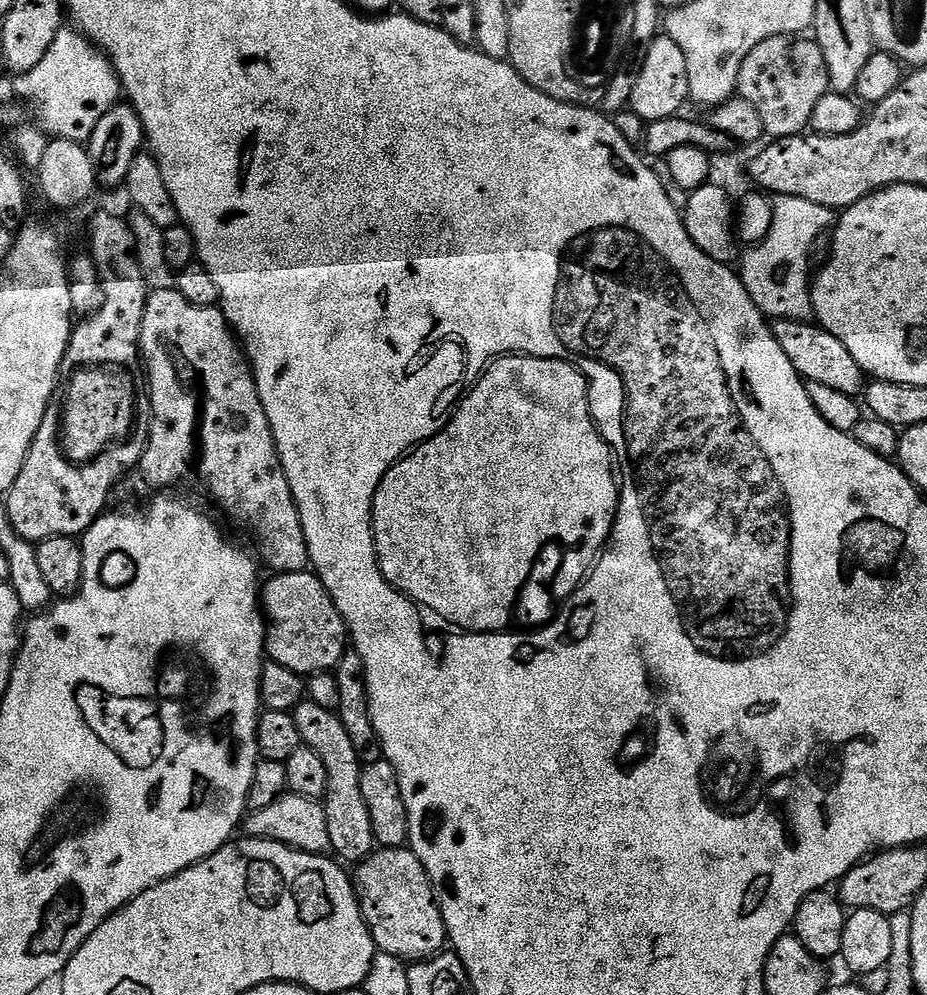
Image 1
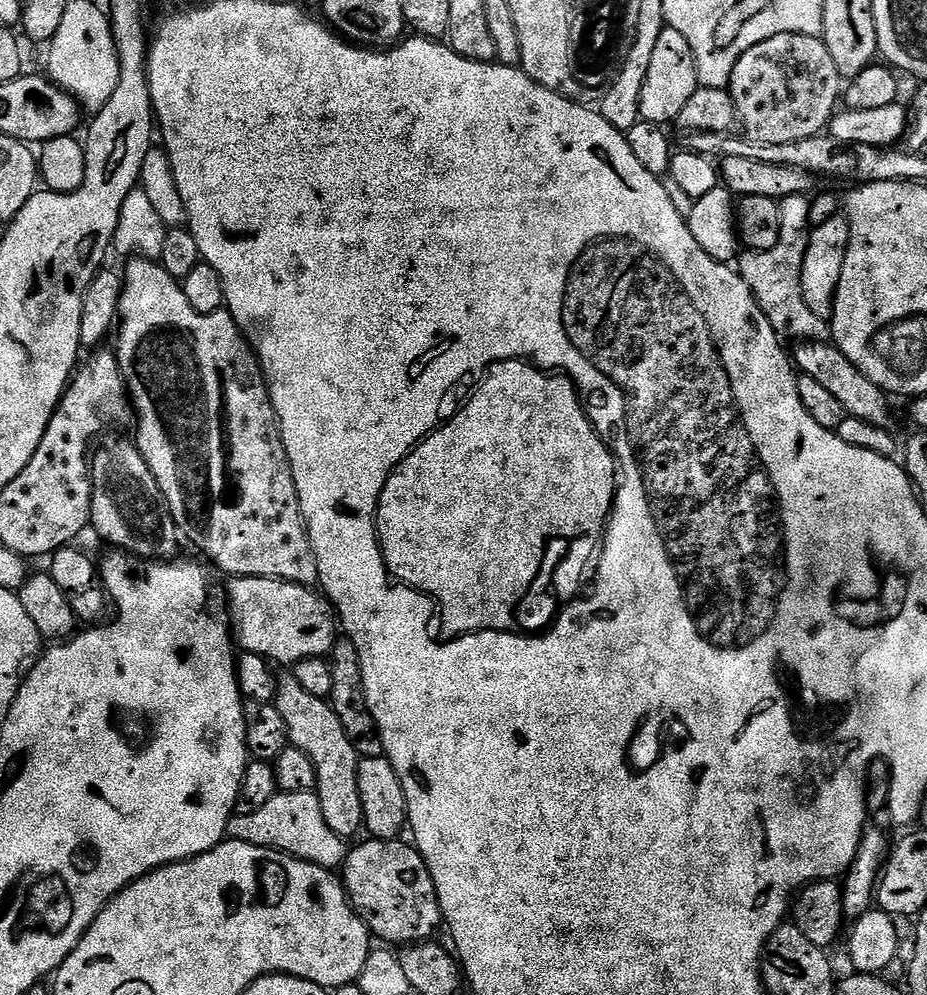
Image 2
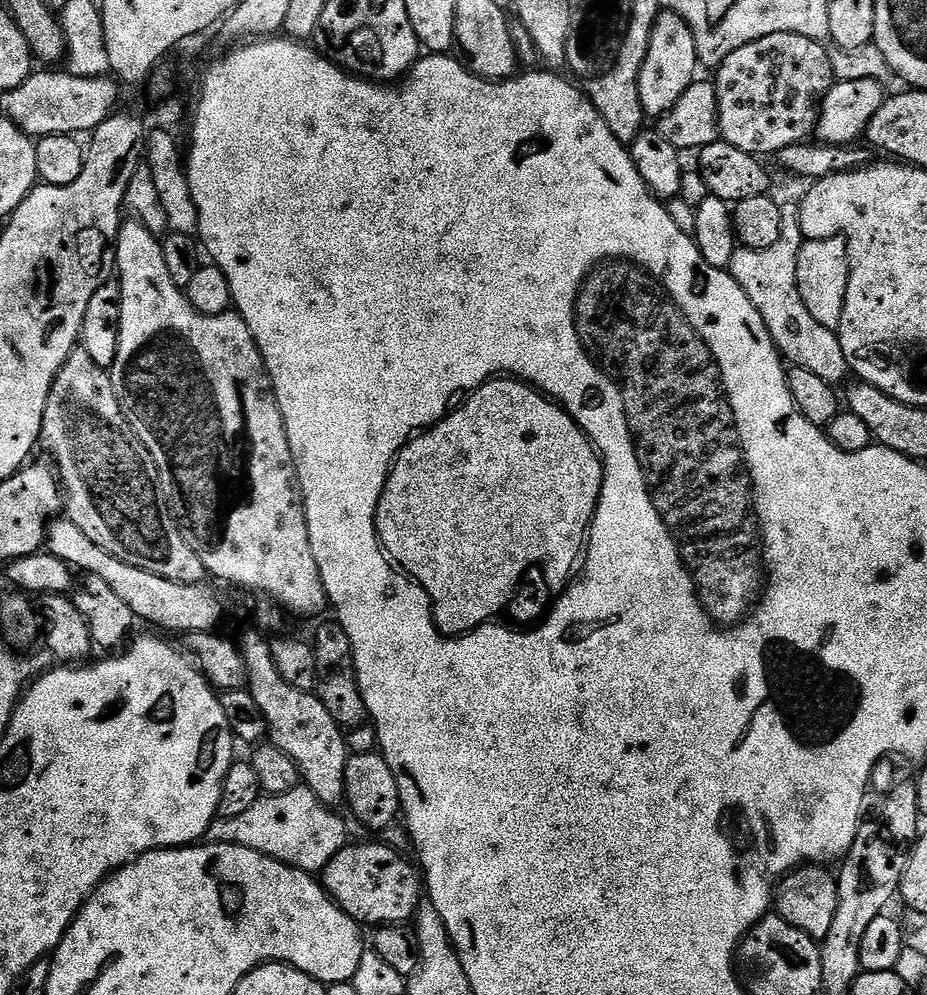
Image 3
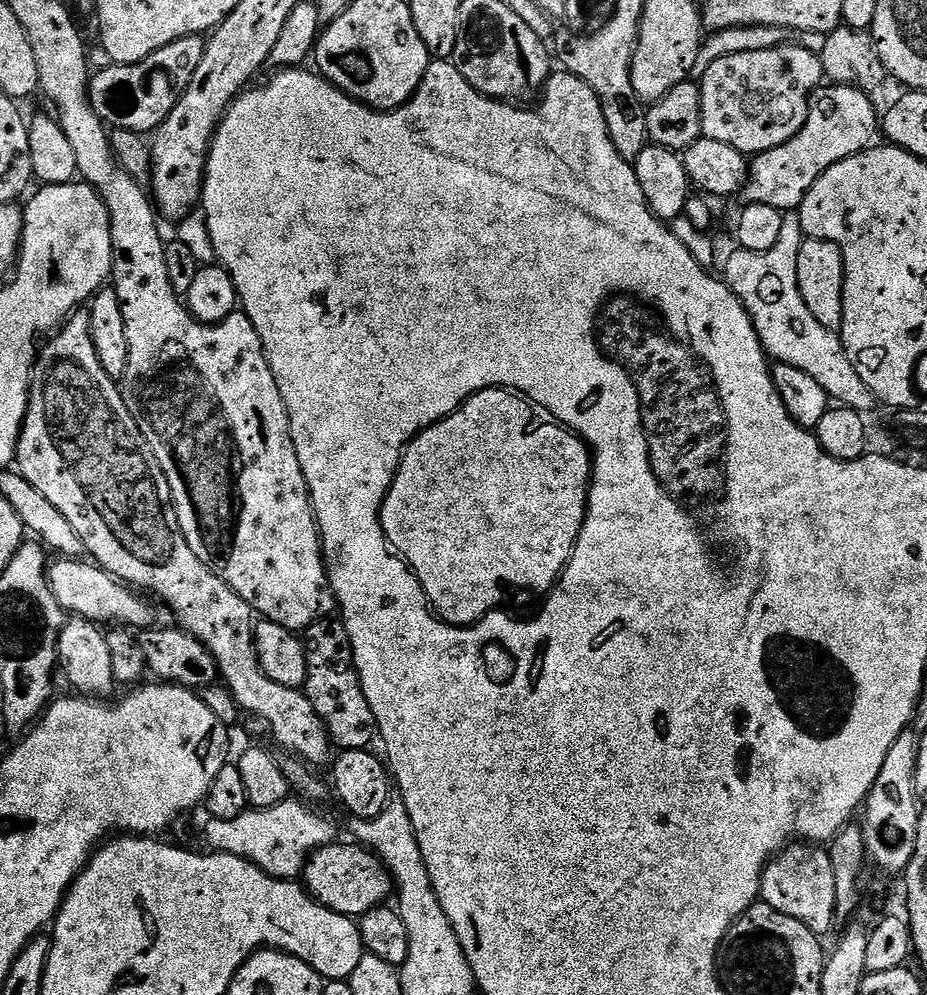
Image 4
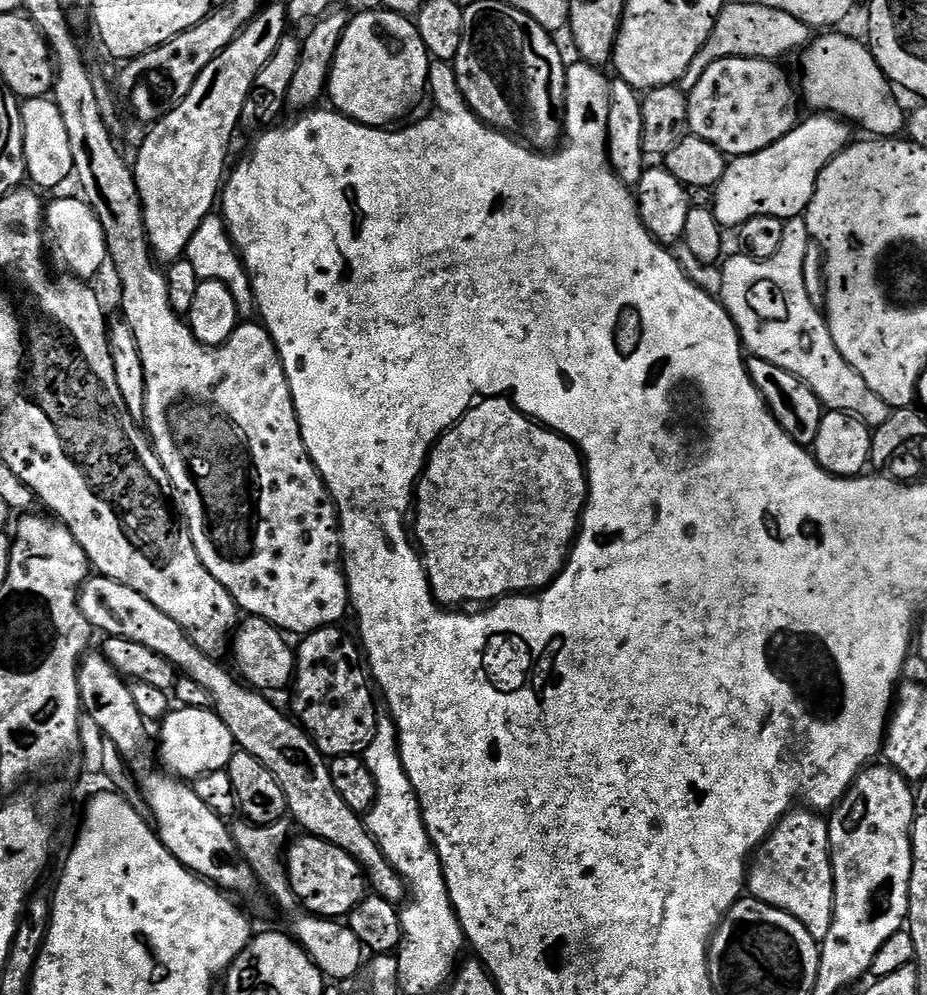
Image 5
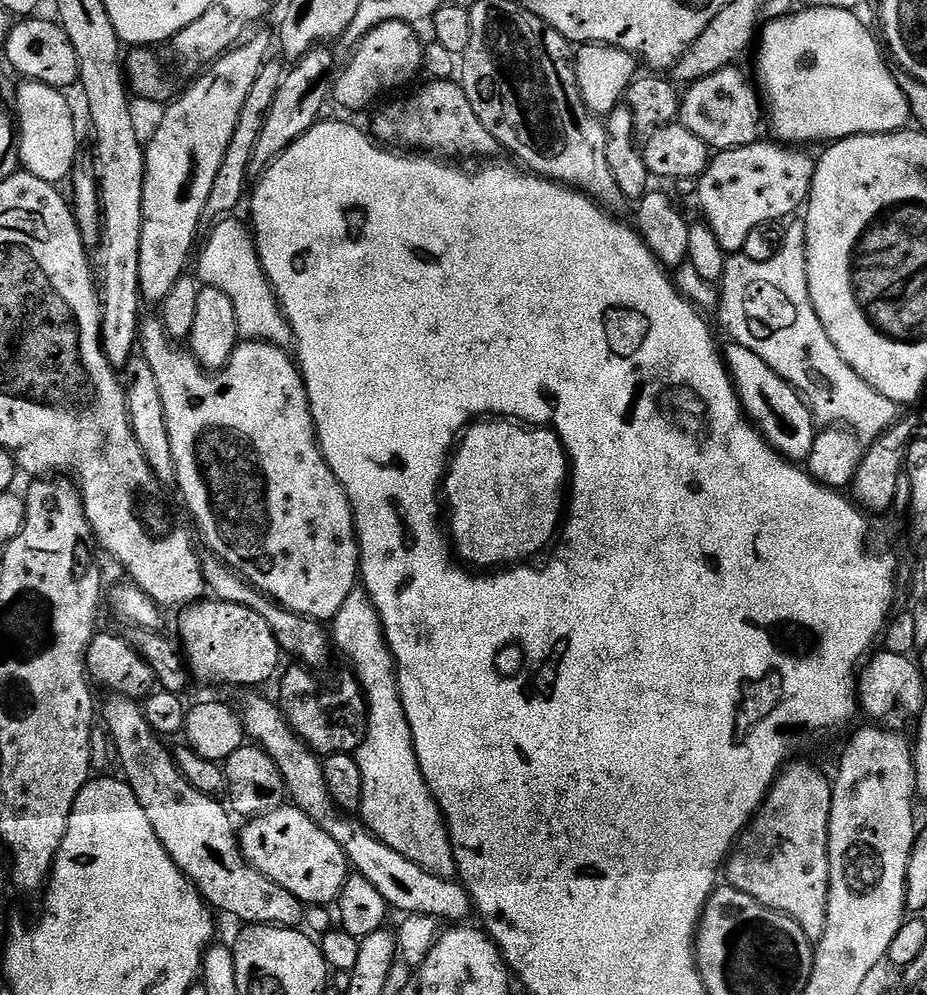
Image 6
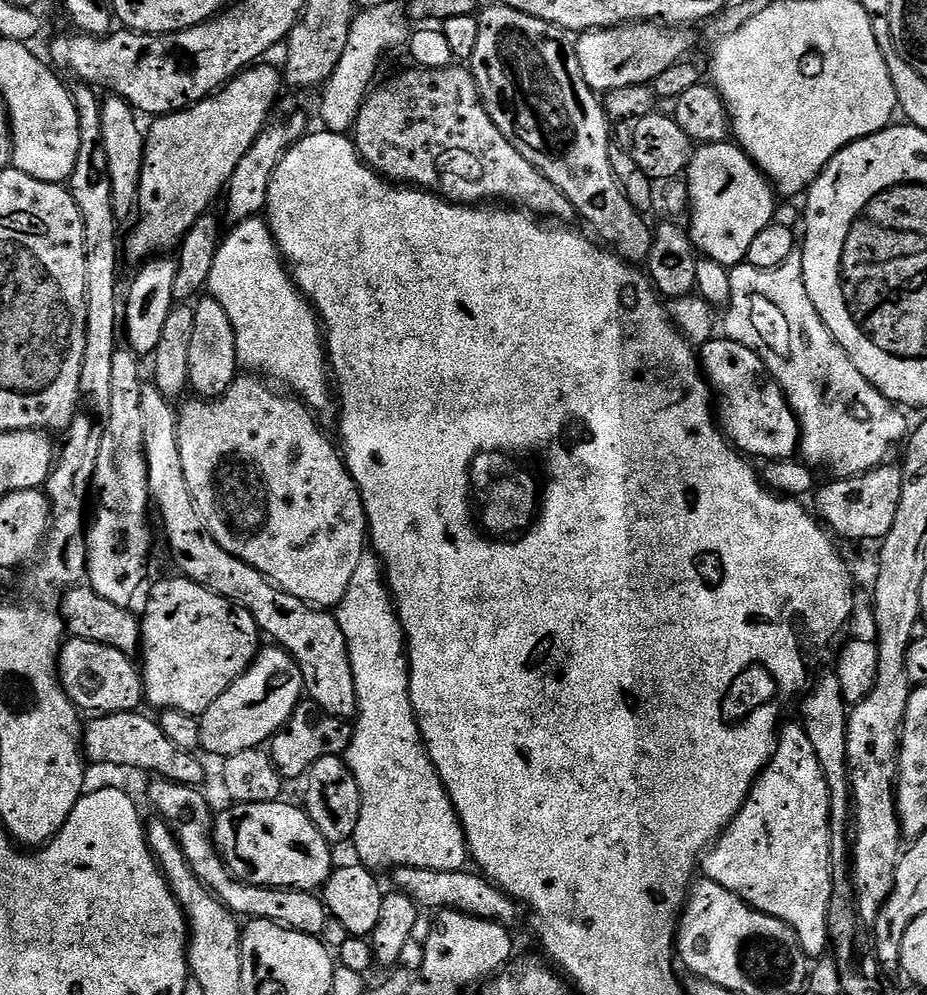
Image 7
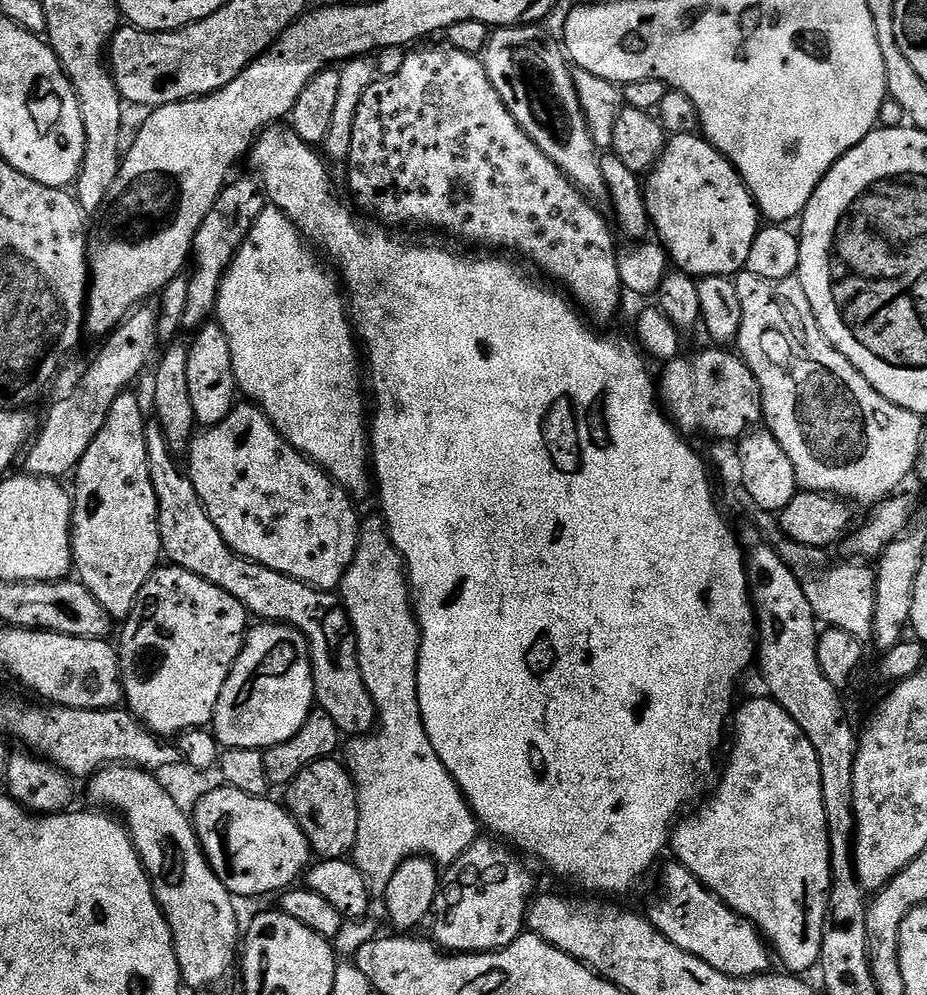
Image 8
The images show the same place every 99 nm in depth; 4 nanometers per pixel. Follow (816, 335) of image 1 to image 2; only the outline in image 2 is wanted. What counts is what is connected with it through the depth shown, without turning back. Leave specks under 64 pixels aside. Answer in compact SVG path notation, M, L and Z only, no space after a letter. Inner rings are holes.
M800 342L795 345L796 356L794 352L794 364L803 375L815 378L829 394L834 394L838 402L842 402L845 413L854 419L861 419L862 422L872 423L878 428L891 429L892 425L892 404L889 393L870 382L846 354L837 348L832 342ZM801 368L801 369L800 369ZM889 400L889 401L888 401Z

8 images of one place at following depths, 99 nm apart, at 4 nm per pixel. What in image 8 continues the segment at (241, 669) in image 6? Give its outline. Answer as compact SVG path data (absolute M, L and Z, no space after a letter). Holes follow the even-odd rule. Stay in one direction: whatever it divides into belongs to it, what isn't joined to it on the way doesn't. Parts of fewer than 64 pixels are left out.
M157 567L146 586L142 586L134 610L123 621L124 633L120 636L118 651L127 711L157 736L176 738L181 732L211 725L222 686L226 686L226 678L248 634L250 613L238 598L226 594L226 590L218 590L218 586L206 582L206 578L198 578L198 574L190 574L185 568L164 567Z

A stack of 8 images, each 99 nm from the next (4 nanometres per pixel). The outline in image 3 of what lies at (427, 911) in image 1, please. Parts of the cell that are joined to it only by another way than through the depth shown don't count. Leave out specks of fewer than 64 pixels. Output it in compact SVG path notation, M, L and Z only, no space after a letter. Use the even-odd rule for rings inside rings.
M387 842L354 844L334 854L334 858L323 868L325 892L350 919L361 926L400 926L411 921L422 902L422 876L417 865L411 859L408 861L406 857L399 856L396 853L399 851Z

